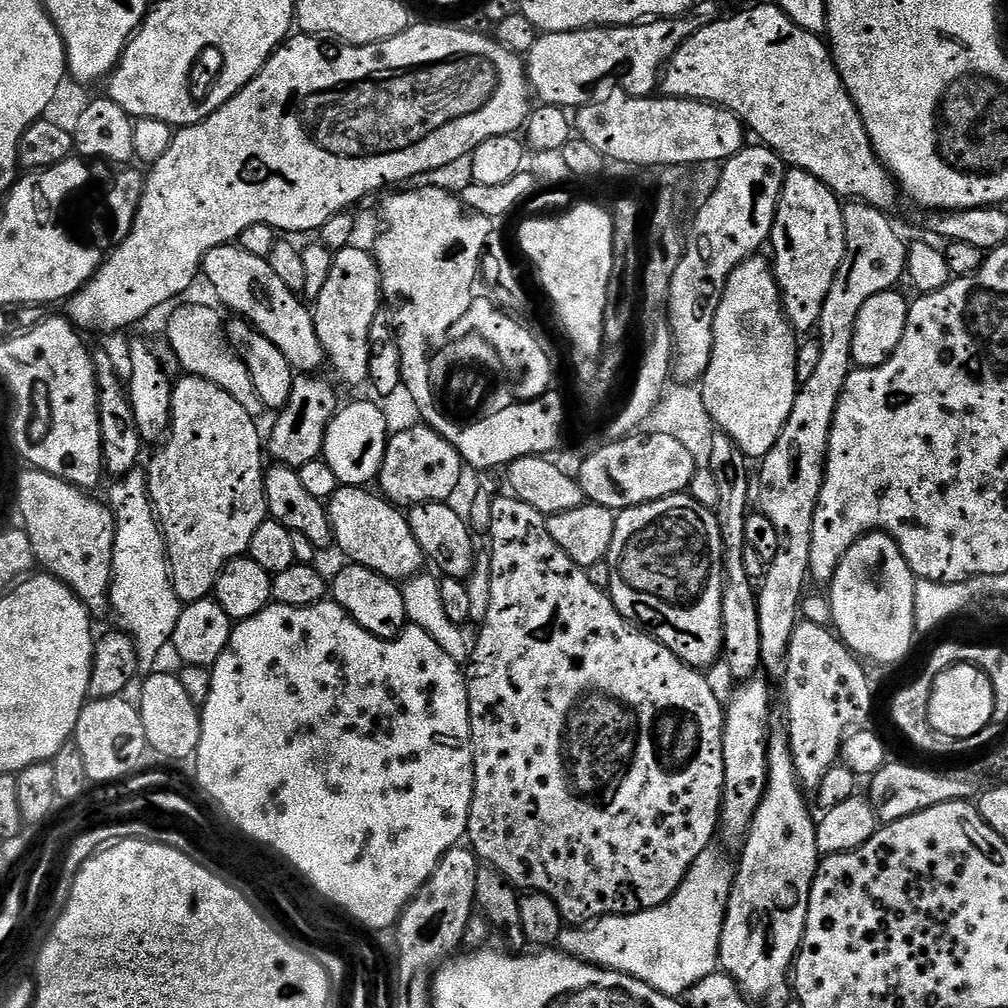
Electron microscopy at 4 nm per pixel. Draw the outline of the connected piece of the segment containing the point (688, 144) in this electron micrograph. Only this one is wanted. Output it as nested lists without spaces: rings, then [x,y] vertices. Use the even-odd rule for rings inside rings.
[[[615,94],[609,100],[596,98],[592,104],[579,109],[574,116],[574,128],[579,139],[586,141],[604,156],[605,161],[617,160],[629,166],[641,164],[644,168],[652,168],[658,164],[661,169],[675,164],[716,164],[723,165],[724,161],[738,154],[746,146],[746,128],[740,117],[727,112],[716,104],[708,104],[705,100],[679,100],[663,94],[644,97],[632,97]]]

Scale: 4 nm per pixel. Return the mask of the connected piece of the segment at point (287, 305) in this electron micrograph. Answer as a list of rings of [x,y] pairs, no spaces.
[[[235,243],[223,244],[222,247],[210,250],[210,254],[206,254],[202,276],[203,279],[208,279],[209,286],[216,291],[217,298],[221,300],[219,303],[225,309],[228,307],[239,319],[247,320],[257,332],[262,333],[270,342],[274,342],[274,346],[282,350],[282,358],[286,358],[286,362],[290,362],[290,366],[297,373],[316,374],[321,371],[320,367],[325,367],[326,357],[318,342],[318,330],[314,326],[309,305],[297,293],[292,292],[290,286],[286,286],[286,282],[278,278],[278,274],[274,274],[267,260],[254,254],[246,254],[246,250],[242,250]]]

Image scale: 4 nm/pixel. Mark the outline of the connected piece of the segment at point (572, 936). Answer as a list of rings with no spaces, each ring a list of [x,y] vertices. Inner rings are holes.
[[[710,846],[690,866],[678,890],[664,904],[645,912],[629,916],[601,916],[587,926],[566,926],[560,932],[559,951],[575,960],[595,964],[598,968],[609,968],[627,976],[646,982],[654,990],[667,996],[683,997],[694,985],[702,982],[710,973],[717,971],[720,963],[720,939],[726,906],[732,889],[733,861],[728,861],[716,846]]]

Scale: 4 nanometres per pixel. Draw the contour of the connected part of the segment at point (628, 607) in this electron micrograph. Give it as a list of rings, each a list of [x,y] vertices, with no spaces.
[[[687,494],[667,496],[642,506],[625,508],[617,515],[614,538],[606,557],[610,566],[610,593],[616,609],[637,628],[643,628],[691,668],[704,670],[721,659],[723,646],[722,538],[713,509],[694,502]]]

